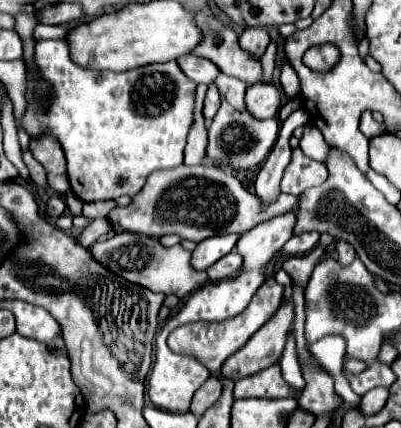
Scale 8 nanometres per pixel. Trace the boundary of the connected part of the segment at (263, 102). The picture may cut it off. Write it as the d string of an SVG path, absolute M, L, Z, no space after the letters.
M265 83L249 85L245 93L245 105L251 117L271 119L279 113L279 107L281 107L279 89L275 85L265 85Z

